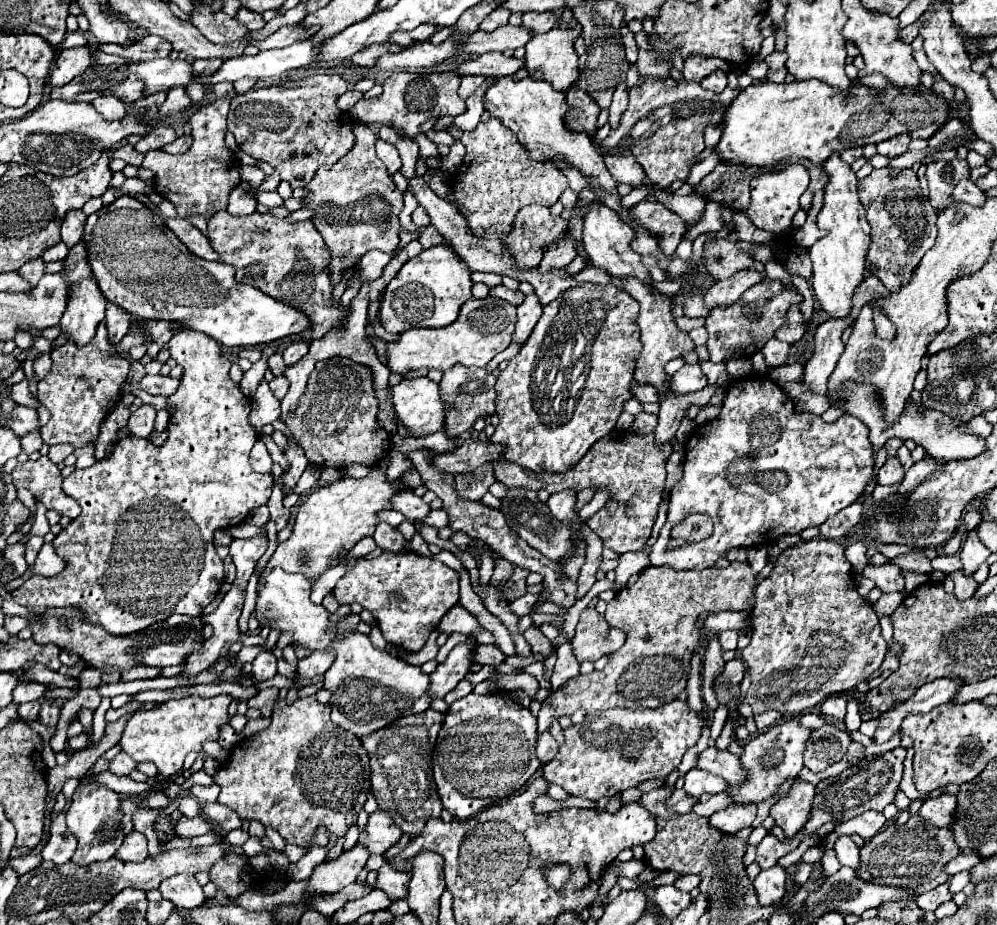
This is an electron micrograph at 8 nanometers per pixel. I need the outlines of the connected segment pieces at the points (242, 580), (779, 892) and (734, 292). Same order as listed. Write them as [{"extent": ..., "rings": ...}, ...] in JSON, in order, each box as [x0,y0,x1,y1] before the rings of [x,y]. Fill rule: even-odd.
[{"extent":[230,531,268,587],"rings":[[[266,531],[252,537],[252,539],[232,539],[230,543],[230,557],[236,565],[236,585],[240,587],[246,587],[254,567],[256,567],[256,561],[264,555],[268,547],[268,537],[266,537]]]},{"extent":[754,865,786,905],"rings":[[[778,865],[760,871],[754,879],[754,889],[758,893],[760,905],[776,905],[786,893],[786,871]]]},{"extent":[704,269,760,309],"rings":[[[752,269],[738,271],[734,277],[714,283],[714,285],[704,293],[704,305],[706,305],[708,309],[732,305],[746,289],[750,289],[750,287],[756,285],[758,281],[760,281],[760,273],[758,273],[758,271],[752,271]]]}]

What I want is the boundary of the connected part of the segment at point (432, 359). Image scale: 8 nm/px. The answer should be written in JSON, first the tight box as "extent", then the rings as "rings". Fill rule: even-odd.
{"extent":[386,297,516,375],"rings":[[[484,297],[484,299],[470,299],[462,305],[460,315],[454,323],[440,327],[440,329],[408,329],[398,335],[396,341],[386,341],[386,355],[388,355],[388,369],[396,375],[404,375],[412,369],[440,369],[446,371],[454,363],[462,363],[464,367],[486,367],[486,363],[500,351],[504,351],[510,345],[510,335],[514,331],[516,323],[516,307],[508,301],[502,301],[498,297]]]}

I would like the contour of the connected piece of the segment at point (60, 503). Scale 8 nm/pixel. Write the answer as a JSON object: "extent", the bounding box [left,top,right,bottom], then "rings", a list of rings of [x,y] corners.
{"extent":[12,457,80,519],"rings":[[[48,457],[18,463],[12,471],[12,479],[16,487],[28,489],[36,499],[40,499],[46,509],[54,509],[70,519],[80,515],[80,505],[62,491],[60,469]]]}

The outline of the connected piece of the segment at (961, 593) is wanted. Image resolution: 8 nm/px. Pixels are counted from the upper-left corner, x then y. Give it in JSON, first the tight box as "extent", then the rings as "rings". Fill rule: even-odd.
{"extent":[946,571,978,599],"rings":[[[954,571],[954,573],[950,573],[950,575],[946,575],[946,577],[950,577],[952,581],[954,581],[954,595],[958,597],[958,599],[968,599],[968,597],[972,597],[974,595],[974,591],[978,589],[978,585],[976,585],[976,581],[972,579],[972,577],[966,577],[962,571]]]}

